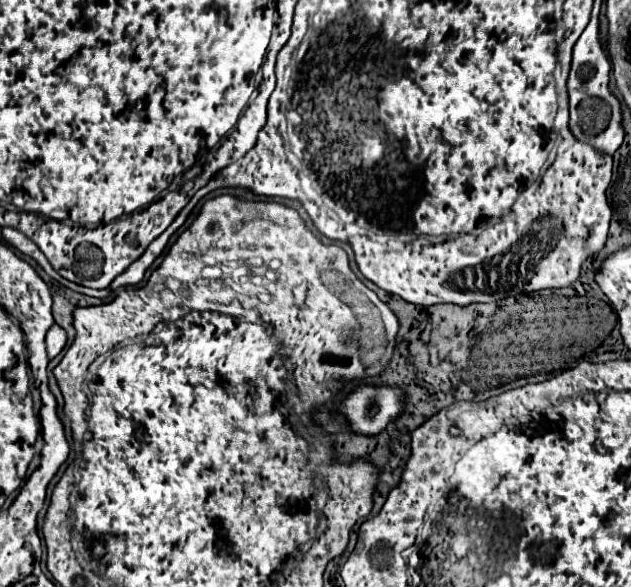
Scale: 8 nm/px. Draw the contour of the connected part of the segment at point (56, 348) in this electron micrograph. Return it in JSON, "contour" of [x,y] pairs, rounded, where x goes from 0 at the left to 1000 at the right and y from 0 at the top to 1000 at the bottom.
{"contour":[[[86,552],[86,555],[76,562],[76,569],[73,569],[73,596],[76,596],[76,610],[82,613],[82,610],[101,593],[101,586],[105,586],[105,566],[101,566],[92,552]]]}

